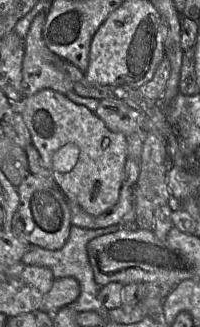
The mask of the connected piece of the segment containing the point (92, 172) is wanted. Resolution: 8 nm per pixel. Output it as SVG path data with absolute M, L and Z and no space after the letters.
M51 89L24 97L18 110L30 132L32 144L67 200L76 202L93 216L110 210L118 202L123 185L128 159L126 136L109 130L86 106L77 105L66 95Z

